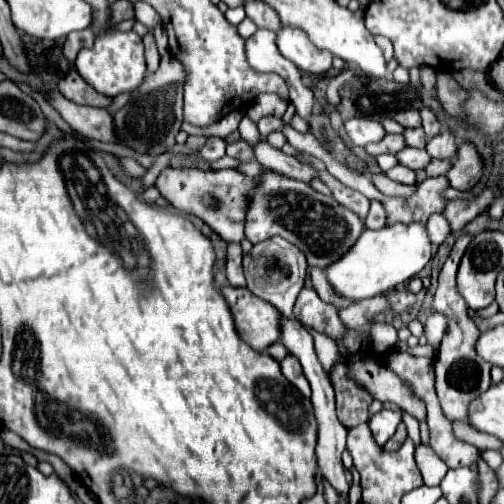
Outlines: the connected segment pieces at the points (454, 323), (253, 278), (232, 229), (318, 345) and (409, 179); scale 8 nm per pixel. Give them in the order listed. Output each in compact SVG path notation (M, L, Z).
M461 235L455 241L455 245L453 245L453 249L451 249L451 253L449 253L449 257L447 257L441 273L439 273L439 287L437 287L435 301L433 301L433 311L445 313L447 319L449 319L445 337L441 341L441 347L439 347L439 353L437 353L437 359L435 359L435 391L437 391L437 397L439 397L443 413L451 421L453 419L467 421L467 405L469 405L469 401L473 401L475 397L479 397L491 385L491 377L489 377L491 363L485 363L475 353L475 341L477 341L477 337L481 333L475 327L473 319L467 315L467 303L459 295L459 291L455 287L457 267L459 267L459 261L461 261L461 257L463 257L469 241L471 241L471 235Z
M271 237L263 243L253 245L253 249L243 255L243 267L245 267L245 277L247 277L247 289L253 295L269 301L273 307L277 307L281 315L293 319L293 303L307 275L305 255L293 245L289 245L283 237Z
M165 167L155 181L155 187L159 189L161 197L165 197L175 209L199 217L225 241L237 241L237 243L245 239L243 227L245 227L245 211L247 211L247 193L255 185L257 185L255 177L245 177L235 169L201 171L201 169Z
M309 329L309 331L313 333L315 351L317 351L317 357L319 357L321 365L323 365L323 369L325 369L325 375L331 375L331 367L333 367L339 359L343 359L343 355L341 355L339 349L337 349L337 343L335 343L333 339L329 339L327 335L321 335L321 333L313 331L313 329Z
M397 165L397 167L389 169L385 175L387 175L389 179L393 179L393 181L407 183L407 185L413 185L415 179L417 179L417 173L415 173L413 169L409 169L409 167L403 167L403 165Z

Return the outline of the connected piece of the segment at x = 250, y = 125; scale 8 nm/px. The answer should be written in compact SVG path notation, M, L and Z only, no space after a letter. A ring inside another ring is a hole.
M247 117L241 119L241 123L239 123L239 133L241 133L241 137L249 143L251 149L255 149L255 143L259 143L259 139L261 139L261 135L259 135L259 131L257 131L257 125L255 125L253 121L249 121Z

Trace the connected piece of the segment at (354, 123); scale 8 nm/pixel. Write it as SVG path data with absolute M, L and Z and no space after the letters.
M365 117L345 121L345 129L347 129L351 141L361 147L365 147L369 143L379 143L387 135L381 123L377 123L373 119L365 119Z

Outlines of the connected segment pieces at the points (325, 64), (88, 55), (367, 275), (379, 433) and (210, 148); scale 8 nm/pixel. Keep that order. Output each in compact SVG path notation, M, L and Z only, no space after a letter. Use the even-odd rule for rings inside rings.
M281 27L277 33L277 47L285 59L293 61L305 73L321 75L331 69L333 55L329 51L317 49L301 29Z
M111 31L95 39L93 47L83 47L77 55L75 67L79 75L101 95L115 97L121 93L131 93L135 87L141 85L145 77L145 57L143 57L143 41L135 31L121 33Z
M421 223L393 225L379 231L365 229L357 243L351 247L351 251L347 251L347 255L343 255L325 269L325 275L335 293L351 301L361 301L379 293L387 293L393 285L409 281L429 263L429 259L431 241L427 235L427 227Z
M381 409L379 413L375 413L369 419L369 427L371 427L373 437L379 445L385 445L393 437L397 425L401 423L401 417L403 417L403 409L395 409L395 411L393 409Z
M213 137L207 141L207 145L201 149L201 155L207 159L207 161L217 161L225 155L225 141L219 139L219 137Z

